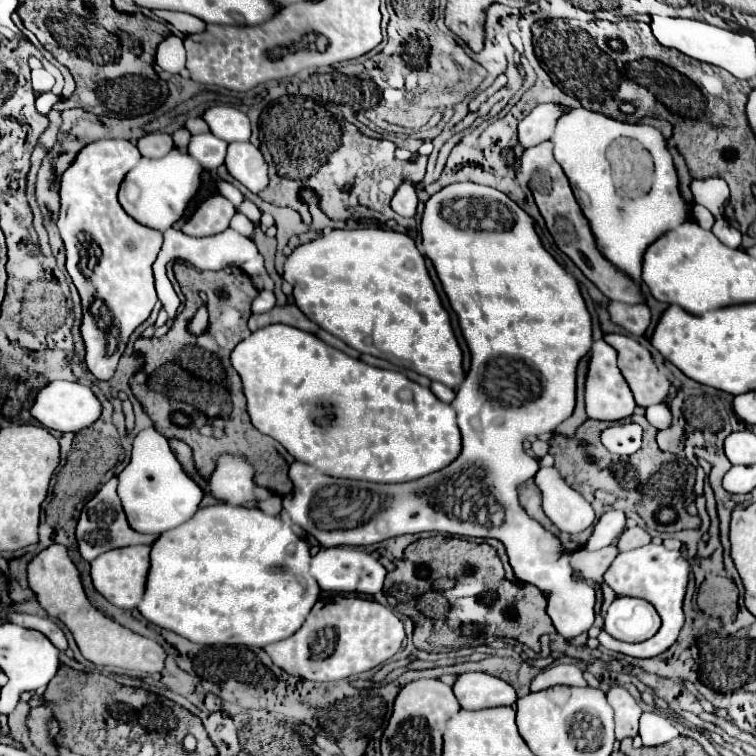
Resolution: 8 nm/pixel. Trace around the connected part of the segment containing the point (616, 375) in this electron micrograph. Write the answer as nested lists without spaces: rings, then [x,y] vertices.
[[[598,340],[592,344],[592,360],[590,370],[586,378],[586,412],[588,418],[594,420],[622,420],[632,414],[636,408],[636,402],[632,398],[632,392],[628,384],[624,382],[618,366],[616,366],[616,350],[608,346],[608,342]]]

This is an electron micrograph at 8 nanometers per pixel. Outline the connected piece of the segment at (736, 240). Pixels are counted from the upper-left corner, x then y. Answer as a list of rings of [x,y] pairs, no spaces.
[[[726,219],[715,221],[712,232],[720,242],[724,242],[730,248],[738,248],[742,242],[742,234],[732,227]]]

